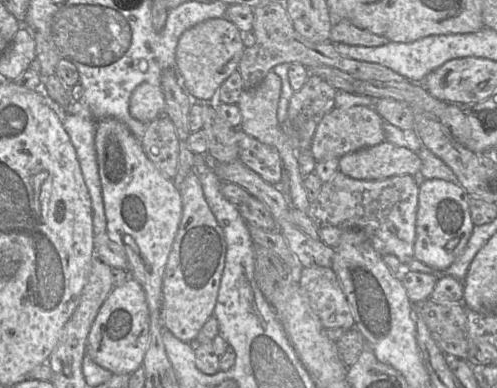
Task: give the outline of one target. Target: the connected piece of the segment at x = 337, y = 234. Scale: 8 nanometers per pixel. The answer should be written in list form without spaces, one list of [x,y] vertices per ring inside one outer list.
[[[337,172],[329,181],[323,183],[318,197],[309,203],[306,212],[314,222],[320,240],[336,249],[344,232],[351,229],[362,231],[373,248],[382,256],[394,255],[403,264],[414,259],[416,237],[416,215],[418,207],[419,183],[421,178],[412,175],[399,175],[381,180],[358,180]]]

